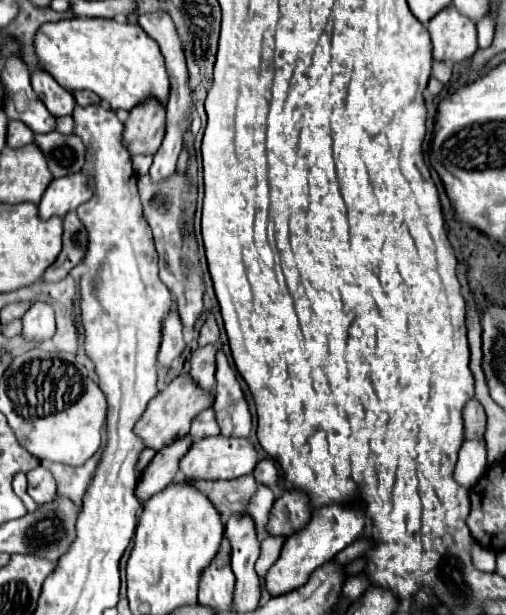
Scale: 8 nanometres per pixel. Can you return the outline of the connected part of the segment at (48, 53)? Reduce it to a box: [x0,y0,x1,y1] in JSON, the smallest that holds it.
[34,18,170,110]

